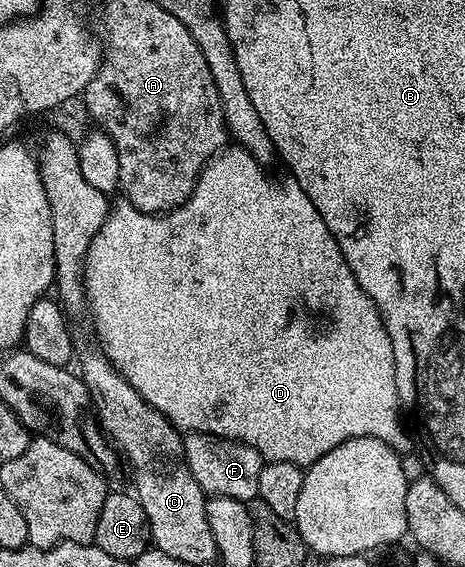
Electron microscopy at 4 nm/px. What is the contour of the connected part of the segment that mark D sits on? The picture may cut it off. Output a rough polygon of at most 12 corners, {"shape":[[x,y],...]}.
{"shape":[[244,147],[83,262],[180,432],[406,453],[393,341]]}

